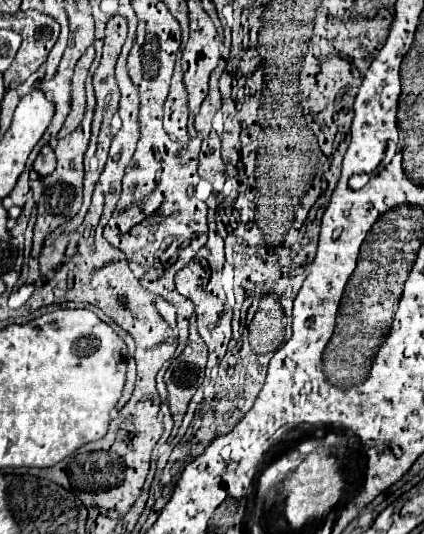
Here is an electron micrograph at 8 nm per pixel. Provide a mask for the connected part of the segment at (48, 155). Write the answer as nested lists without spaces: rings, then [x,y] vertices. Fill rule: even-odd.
[[[45,144],[41,148],[41,152],[39,152],[39,156],[35,158],[33,168],[39,172],[39,176],[47,176],[47,174],[51,174],[55,170],[55,166],[57,166],[55,152],[53,152],[53,148],[49,144]]]

